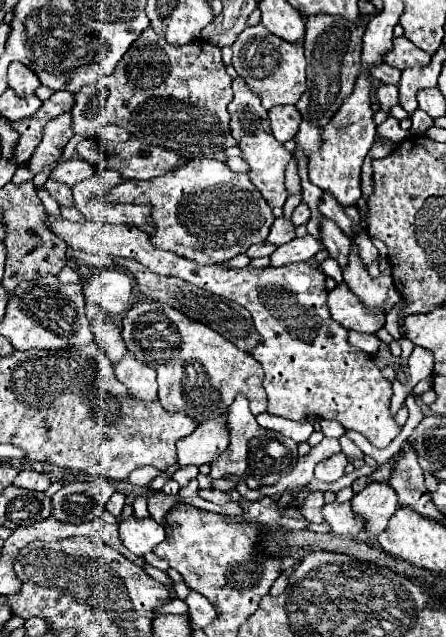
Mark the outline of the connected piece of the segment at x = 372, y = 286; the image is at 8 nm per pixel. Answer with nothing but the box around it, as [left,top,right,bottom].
[344,245,394,309]

